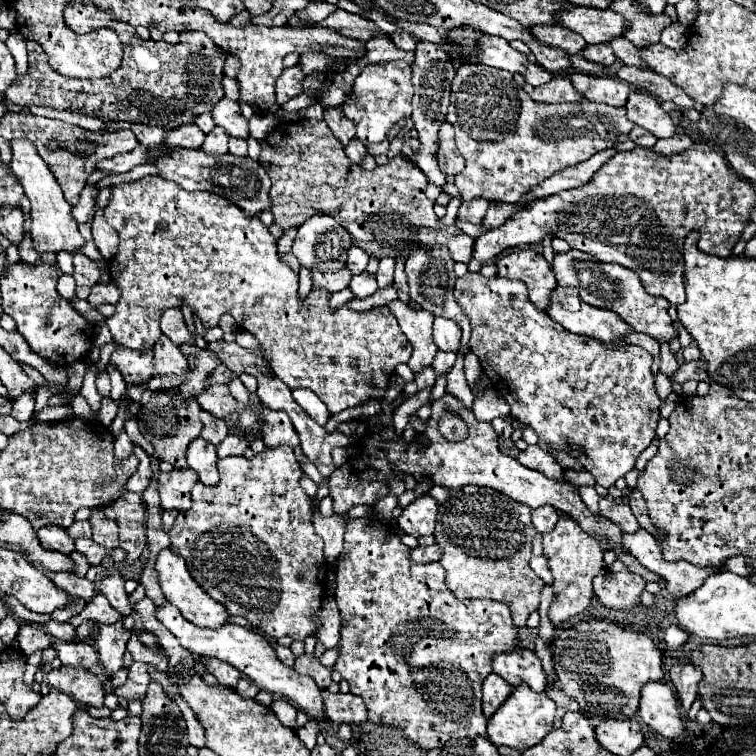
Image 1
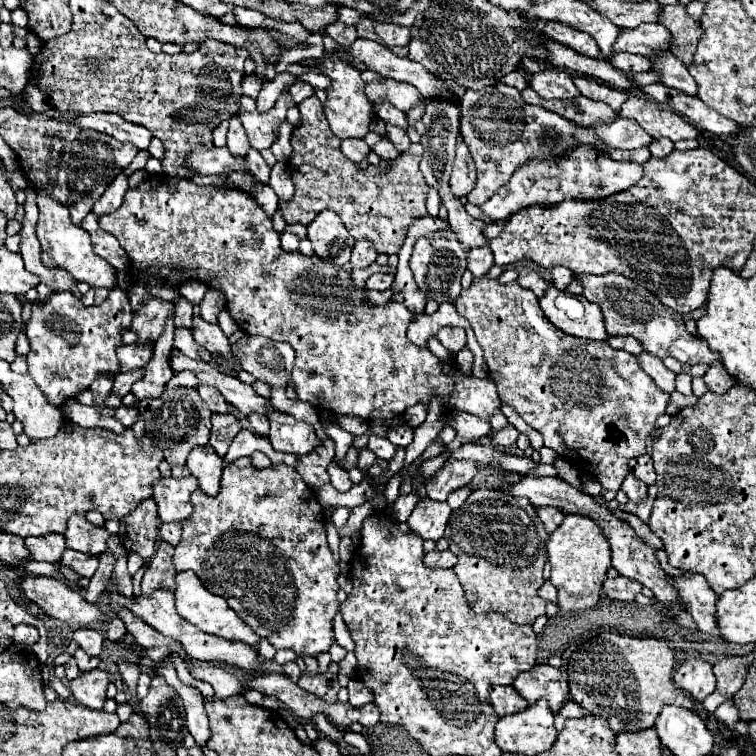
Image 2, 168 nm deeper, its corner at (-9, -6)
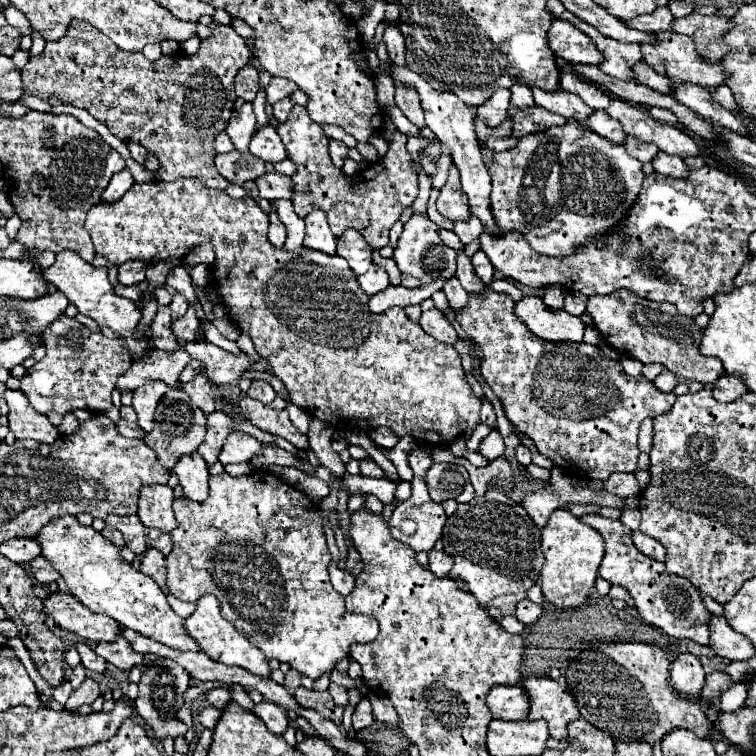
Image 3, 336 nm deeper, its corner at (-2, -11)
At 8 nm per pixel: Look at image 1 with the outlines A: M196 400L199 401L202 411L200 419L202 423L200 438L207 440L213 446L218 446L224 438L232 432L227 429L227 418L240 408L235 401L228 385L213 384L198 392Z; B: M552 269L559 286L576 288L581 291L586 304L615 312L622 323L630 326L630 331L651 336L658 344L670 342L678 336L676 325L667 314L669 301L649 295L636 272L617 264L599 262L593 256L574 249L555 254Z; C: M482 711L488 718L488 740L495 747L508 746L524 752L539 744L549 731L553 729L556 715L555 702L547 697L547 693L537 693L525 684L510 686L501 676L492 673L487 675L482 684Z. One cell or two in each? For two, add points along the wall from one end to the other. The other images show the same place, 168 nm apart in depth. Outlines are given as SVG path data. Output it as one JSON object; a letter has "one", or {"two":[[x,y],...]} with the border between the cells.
{"A":{"two":[[202,410],[204,409],[217,417],[226,418]]},"B":"one","C":{"two":[[514,687],[508,697],[490,715],[490,718]]}}

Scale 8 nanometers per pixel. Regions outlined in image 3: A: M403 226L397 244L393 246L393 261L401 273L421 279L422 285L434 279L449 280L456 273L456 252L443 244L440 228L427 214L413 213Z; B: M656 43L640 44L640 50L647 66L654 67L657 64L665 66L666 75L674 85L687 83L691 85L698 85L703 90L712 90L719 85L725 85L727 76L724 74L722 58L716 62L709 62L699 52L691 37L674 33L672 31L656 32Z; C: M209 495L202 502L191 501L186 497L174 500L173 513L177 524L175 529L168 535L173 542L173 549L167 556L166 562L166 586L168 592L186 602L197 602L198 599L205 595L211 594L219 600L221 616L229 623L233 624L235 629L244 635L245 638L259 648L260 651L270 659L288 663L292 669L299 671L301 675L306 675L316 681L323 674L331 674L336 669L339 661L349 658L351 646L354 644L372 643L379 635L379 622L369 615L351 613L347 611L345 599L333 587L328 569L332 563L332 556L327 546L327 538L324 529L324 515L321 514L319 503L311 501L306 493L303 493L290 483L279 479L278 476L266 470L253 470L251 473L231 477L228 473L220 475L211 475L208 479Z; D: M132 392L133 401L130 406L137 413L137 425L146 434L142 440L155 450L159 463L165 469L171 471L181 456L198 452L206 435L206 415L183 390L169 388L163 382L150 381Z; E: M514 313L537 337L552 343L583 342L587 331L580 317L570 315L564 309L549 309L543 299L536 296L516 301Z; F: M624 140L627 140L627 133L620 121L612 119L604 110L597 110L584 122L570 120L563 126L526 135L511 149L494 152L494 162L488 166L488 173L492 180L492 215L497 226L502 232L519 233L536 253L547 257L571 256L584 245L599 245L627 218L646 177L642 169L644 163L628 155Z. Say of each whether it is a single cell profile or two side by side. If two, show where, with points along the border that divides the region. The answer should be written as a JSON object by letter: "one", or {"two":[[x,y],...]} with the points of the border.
{"A":"one","B":"one","C":"one","D":{"two":[[170,388],[158,400],[153,414],[153,425],[145,433]]},"E":"one","F":{"two":[[583,123],[601,137],[623,144]]}}

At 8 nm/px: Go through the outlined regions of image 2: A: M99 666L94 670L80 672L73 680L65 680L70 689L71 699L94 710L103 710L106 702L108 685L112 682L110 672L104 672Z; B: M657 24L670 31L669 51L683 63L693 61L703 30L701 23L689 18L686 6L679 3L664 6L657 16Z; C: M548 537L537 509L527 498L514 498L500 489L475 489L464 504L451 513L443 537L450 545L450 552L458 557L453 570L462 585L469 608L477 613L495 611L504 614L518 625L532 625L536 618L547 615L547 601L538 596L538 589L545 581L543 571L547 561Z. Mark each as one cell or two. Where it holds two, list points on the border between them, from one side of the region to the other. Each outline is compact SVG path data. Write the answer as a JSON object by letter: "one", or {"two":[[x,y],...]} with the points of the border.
{"A":"one","B":"one","C":"one"}

